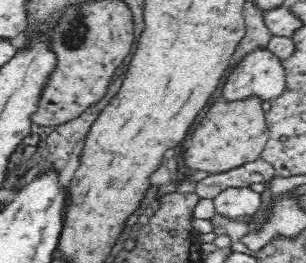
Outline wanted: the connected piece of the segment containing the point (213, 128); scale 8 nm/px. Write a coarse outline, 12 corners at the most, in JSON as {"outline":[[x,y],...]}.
{"outline":[[221,99],[184,151],[188,169],[254,161],[269,129],[262,99]]}

